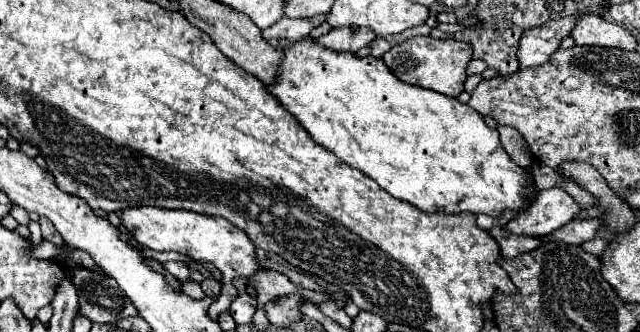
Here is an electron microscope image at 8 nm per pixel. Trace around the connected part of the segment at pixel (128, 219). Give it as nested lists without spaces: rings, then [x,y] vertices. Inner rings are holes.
[[[133,207],[121,211],[123,225],[133,231],[137,243],[153,251],[177,251],[187,255],[195,261],[207,261],[217,267],[223,274],[221,293],[225,293],[234,301],[239,293],[232,284],[235,277],[253,277],[263,267],[255,255],[255,243],[245,235],[245,231],[237,229],[233,223],[225,221],[223,217],[209,217],[197,215],[193,211],[171,211],[159,207]]]

